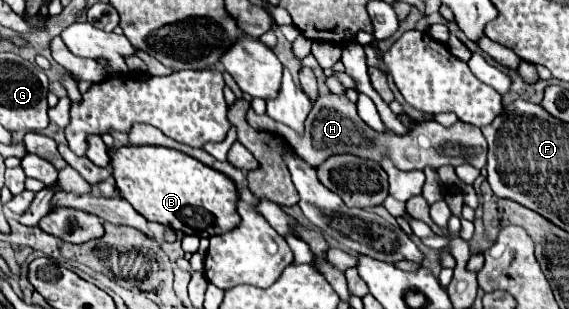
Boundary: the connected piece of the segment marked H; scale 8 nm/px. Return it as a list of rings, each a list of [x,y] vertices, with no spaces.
[[[334,93],[320,95],[306,119],[306,129],[304,129],[302,137],[296,135],[286,125],[272,121],[268,115],[256,115],[252,109],[248,111],[246,119],[254,129],[260,129],[260,131],[268,129],[272,133],[282,135],[288,143],[292,143],[296,153],[314,167],[318,163],[324,163],[324,159],[328,159],[332,155],[342,155],[342,153],[360,155],[364,159],[372,159],[376,163],[380,163],[380,159],[384,159],[384,155],[388,155],[388,159],[392,159],[392,163],[396,163],[396,167],[402,171],[412,171],[412,169],[422,171],[424,167],[438,169],[442,165],[456,167],[462,163],[470,163],[470,165],[482,169],[486,165],[486,139],[478,127],[456,121],[452,127],[446,129],[436,121],[420,121],[404,135],[392,135],[390,131],[386,131],[386,135],[380,135],[380,131],[372,131],[358,117],[356,103],[348,101],[346,95],[334,95]]]

